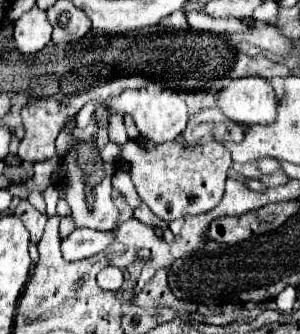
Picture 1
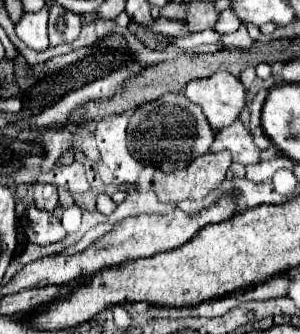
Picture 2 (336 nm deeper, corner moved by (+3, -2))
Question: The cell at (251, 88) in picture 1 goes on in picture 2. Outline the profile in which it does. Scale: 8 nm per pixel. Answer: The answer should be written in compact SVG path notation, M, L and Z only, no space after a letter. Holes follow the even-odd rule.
M225 71L207 79L191 81L185 87L185 95L203 109L213 131L231 125L247 103L247 91L239 77Z

